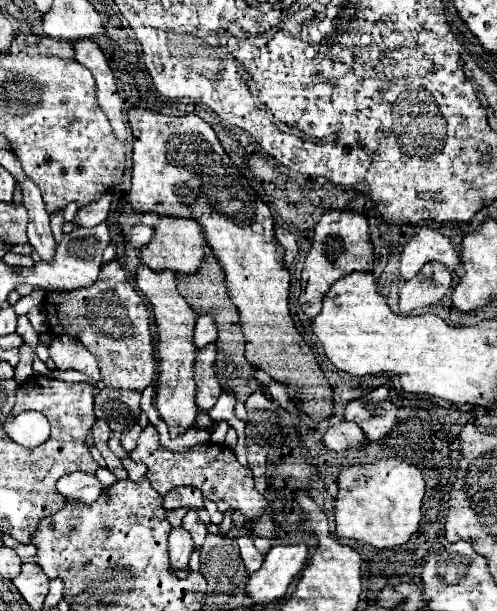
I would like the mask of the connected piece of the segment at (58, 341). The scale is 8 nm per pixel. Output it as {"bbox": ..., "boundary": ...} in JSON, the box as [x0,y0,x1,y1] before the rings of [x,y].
{"bbox":[50,336,100,382],"boundary":[[[54,336],[50,344],[50,358],[58,370],[80,370],[88,374],[94,382],[100,380],[100,370],[96,358],[80,344],[80,340],[70,336]]]}

